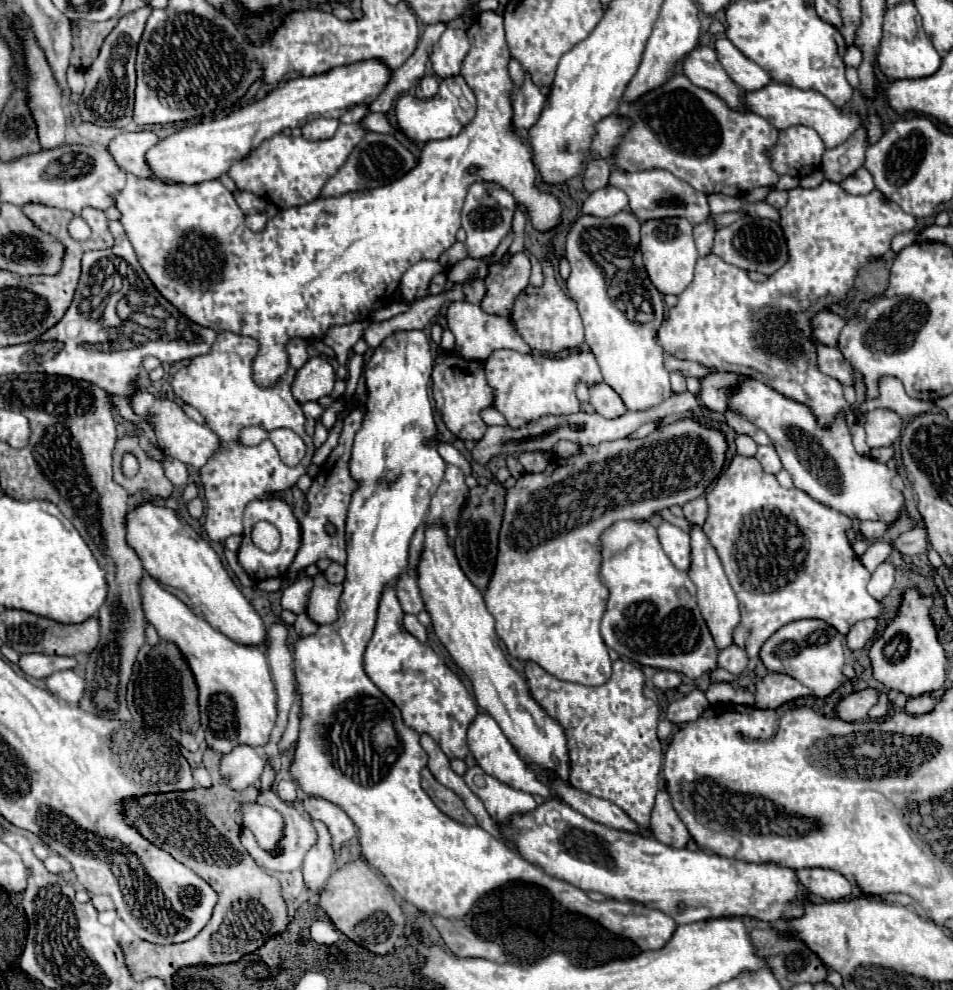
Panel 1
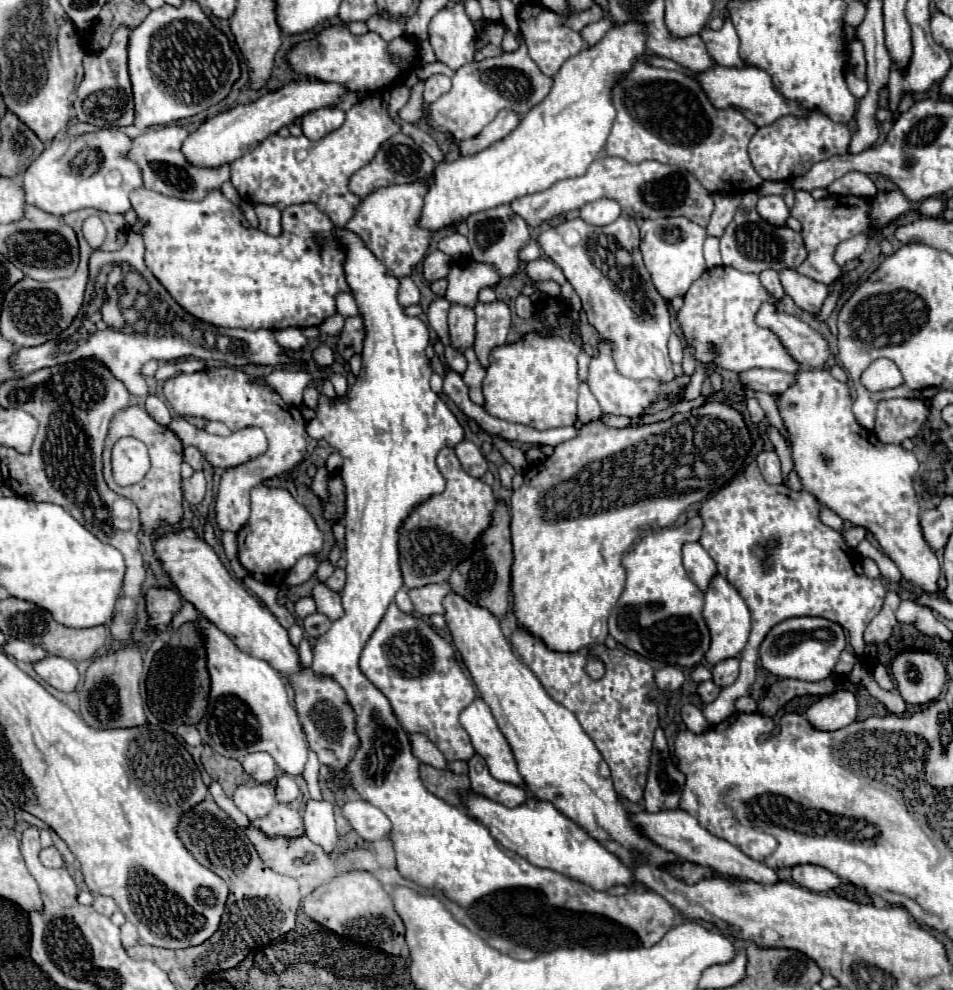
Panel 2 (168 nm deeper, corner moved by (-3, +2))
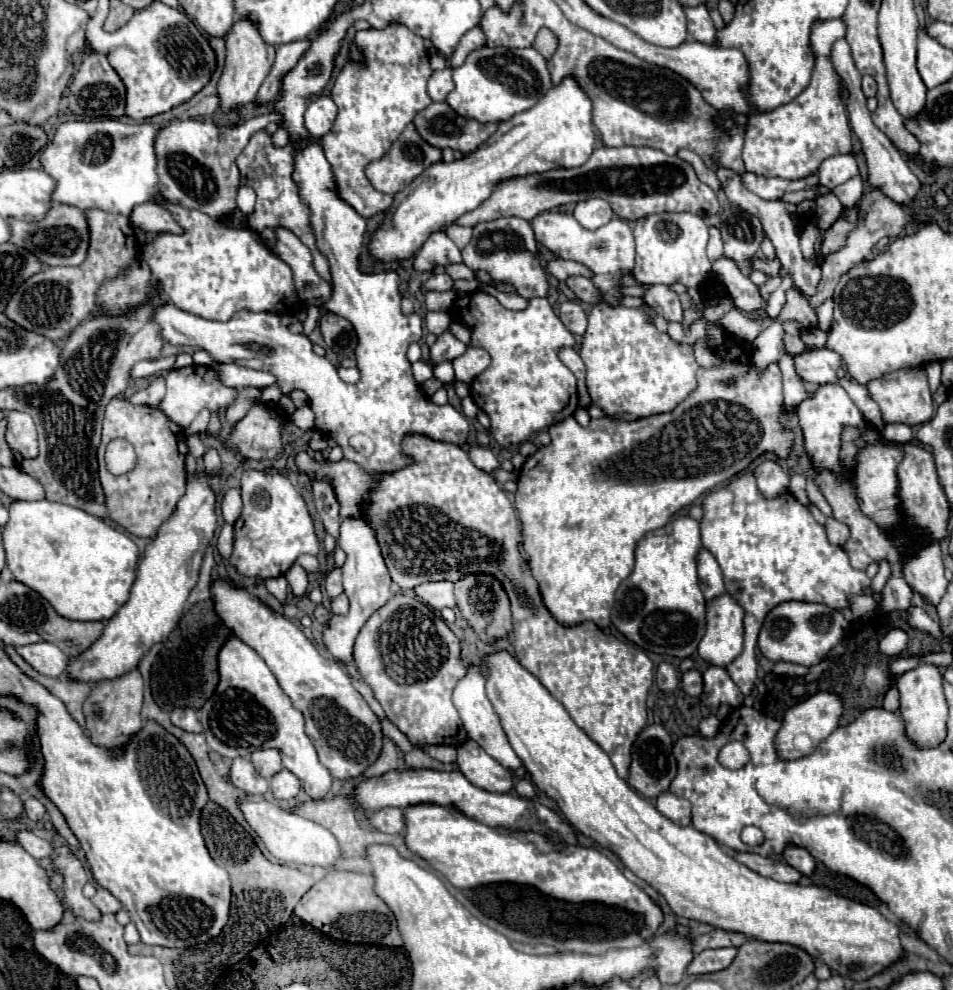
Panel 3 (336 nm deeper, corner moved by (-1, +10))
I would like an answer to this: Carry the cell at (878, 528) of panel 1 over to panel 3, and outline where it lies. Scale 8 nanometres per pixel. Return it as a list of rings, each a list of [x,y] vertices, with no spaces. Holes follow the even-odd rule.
[[[826,518],[824,528],[826,528],[826,536],[828,536],[828,540],[830,540],[832,544],[842,546],[844,540],[848,540],[848,528],[846,528],[844,524],[840,524],[838,520],[834,520],[834,518]]]

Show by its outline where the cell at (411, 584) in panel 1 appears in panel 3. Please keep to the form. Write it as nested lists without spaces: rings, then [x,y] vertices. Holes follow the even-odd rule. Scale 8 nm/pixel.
[[[426,582],[426,584],[420,584],[414,588],[414,594],[424,602],[428,604],[430,608],[454,608],[456,606],[456,600],[454,600],[454,584],[452,582]]]

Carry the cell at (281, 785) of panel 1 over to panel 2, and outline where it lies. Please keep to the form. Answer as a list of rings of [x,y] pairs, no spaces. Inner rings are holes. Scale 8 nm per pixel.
[[[284,774],[284,776],[278,780],[278,784],[276,784],[276,800],[282,800],[282,802],[294,802],[298,796],[300,796],[298,784],[294,782],[292,776]]]

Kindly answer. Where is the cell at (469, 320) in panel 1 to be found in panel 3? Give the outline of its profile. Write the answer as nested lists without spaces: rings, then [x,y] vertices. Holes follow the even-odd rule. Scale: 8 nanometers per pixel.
[[[448,330],[438,336],[434,346],[430,346],[430,366],[436,366],[444,360],[454,360],[466,352],[466,344],[456,340]]]

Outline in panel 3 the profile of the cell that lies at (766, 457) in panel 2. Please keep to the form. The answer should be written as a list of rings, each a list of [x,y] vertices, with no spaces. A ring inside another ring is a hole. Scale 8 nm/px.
[[[764,460],[754,470],[754,476],[756,476],[756,484],[758,484],[760,494],[766,498],[778,498],[790,490],[790,476],[780,468],[778,462]]]

